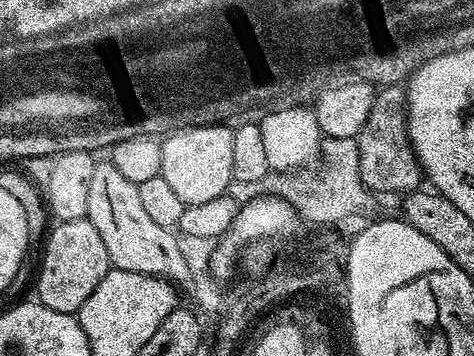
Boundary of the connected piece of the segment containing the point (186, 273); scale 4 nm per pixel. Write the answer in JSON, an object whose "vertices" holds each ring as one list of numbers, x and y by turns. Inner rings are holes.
{"vertices":[[111,160,97,162,90,179,87,216,98,229,115,270,156,275,173,285,192,279,188,264,180,252,179,238,171,229,155,224,139,200,137,183,126,180]]}

